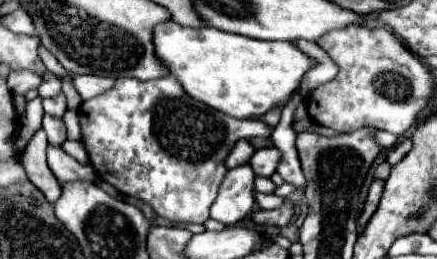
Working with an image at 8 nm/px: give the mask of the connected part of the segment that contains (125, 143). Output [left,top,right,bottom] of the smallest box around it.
[79,76,273,222]

